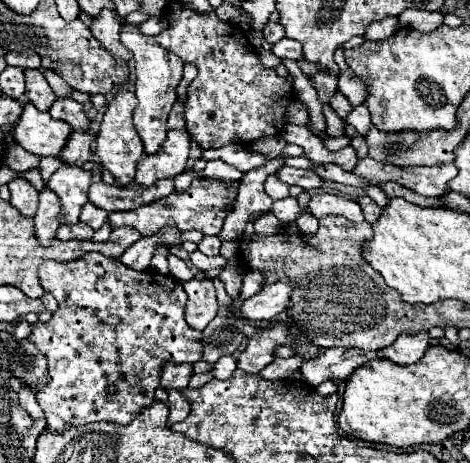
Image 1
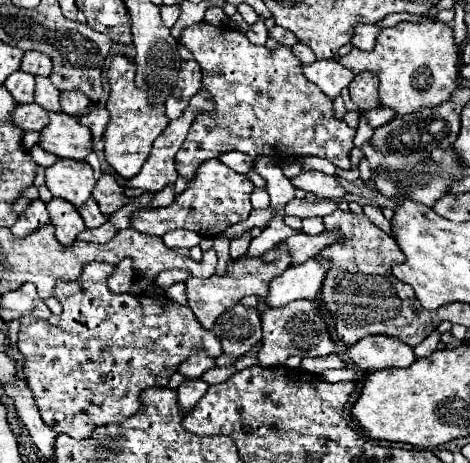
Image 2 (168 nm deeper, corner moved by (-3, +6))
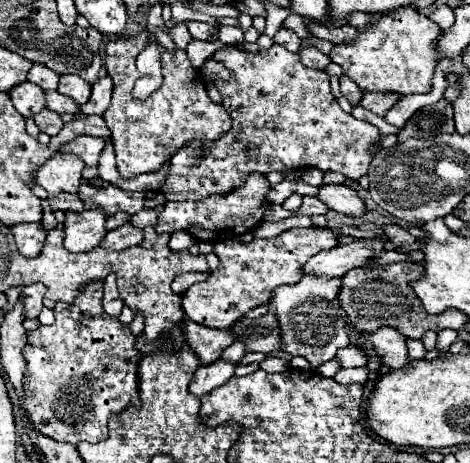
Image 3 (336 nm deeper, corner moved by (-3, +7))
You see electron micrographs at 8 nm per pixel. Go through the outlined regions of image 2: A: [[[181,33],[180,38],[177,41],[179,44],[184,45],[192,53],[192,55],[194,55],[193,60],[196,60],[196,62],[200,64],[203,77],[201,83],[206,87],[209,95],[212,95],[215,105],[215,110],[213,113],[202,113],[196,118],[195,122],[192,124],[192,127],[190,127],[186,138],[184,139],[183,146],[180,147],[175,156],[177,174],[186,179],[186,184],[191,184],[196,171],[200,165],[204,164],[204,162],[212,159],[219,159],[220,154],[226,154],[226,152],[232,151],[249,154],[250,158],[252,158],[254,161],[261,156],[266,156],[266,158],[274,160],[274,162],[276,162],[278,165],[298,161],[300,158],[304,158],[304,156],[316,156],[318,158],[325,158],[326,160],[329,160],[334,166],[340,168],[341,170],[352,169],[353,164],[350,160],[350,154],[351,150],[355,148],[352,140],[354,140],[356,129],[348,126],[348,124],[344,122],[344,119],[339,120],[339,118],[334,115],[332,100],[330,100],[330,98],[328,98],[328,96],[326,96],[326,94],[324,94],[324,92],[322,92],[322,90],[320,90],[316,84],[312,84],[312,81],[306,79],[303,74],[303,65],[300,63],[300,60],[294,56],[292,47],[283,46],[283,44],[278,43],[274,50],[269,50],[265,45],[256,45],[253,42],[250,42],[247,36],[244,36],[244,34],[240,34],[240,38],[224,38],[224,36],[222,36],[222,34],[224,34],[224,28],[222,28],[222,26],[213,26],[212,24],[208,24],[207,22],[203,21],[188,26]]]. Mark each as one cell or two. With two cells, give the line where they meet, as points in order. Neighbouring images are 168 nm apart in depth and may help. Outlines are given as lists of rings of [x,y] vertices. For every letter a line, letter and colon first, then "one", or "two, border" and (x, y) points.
A: one

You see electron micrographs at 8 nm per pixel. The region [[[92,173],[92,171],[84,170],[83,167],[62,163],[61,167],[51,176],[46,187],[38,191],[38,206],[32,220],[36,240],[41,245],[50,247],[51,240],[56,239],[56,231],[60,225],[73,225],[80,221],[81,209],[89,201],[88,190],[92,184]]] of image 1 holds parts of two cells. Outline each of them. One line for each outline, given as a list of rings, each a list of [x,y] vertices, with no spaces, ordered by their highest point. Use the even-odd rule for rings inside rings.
[[[62,163],[46,187],[58,196],[61,203],[60,225],[73,225],[80,221],[81,209],[87,201],[92,184],[92,171]]]
[[[49,187],[38,191],[38,206],[32,220],[36,240],[44,247],[50,247],[51,240],[56,239],[56,231],[60,226],[58,219],[60,210],[60,200]]]

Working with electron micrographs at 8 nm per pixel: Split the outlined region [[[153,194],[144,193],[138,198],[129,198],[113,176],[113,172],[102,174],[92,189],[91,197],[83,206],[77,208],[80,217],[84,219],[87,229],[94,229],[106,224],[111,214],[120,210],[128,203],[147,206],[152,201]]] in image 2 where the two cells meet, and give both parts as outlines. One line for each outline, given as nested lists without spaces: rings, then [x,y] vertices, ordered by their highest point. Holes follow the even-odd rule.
[[[113,172],[102,174],[101,178],[96,181],[96,185],[92,189],[91,197],[99,206],[100,212],[104,216],[110,217],[116,210],[120,210],[128,203],[137,203],[147,206],[152,201],[153,194],[144,193],[138,198],[129,198],[124,194],[124,190],[113,176]]]
[[[92,197],[88,198],[83,206],[77,208],[77,212],[80,213],[80,217],[84,219],[87,229],[97,228],[109,221],[109,217],[104,216],[104,214],[100,212],[99,206]]]

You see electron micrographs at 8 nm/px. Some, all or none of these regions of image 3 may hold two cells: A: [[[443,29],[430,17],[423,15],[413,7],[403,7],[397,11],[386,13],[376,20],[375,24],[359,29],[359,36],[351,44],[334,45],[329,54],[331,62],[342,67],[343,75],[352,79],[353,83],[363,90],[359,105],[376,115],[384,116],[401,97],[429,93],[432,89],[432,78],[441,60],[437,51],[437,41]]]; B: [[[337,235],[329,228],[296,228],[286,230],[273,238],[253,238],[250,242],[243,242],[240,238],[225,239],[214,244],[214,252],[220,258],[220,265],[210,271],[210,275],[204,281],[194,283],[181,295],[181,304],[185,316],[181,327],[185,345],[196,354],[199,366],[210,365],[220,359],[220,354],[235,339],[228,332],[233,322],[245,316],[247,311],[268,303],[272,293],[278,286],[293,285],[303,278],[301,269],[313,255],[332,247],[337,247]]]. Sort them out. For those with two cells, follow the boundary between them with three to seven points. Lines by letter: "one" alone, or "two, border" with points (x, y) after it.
A: two, border (363, 91), (388, 92), (401, 96)
B: two, border (185, 316), (209, 328), (223, 328), (226, 330)

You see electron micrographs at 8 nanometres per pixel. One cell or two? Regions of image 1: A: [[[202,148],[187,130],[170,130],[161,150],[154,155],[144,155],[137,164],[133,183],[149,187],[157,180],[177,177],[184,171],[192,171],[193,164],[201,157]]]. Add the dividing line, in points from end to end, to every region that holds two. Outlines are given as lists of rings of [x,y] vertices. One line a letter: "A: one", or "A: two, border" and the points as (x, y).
A: two, border (190, 136), (188, 139), (188, 147), (190, 149), (184, 165), (185, 170)

